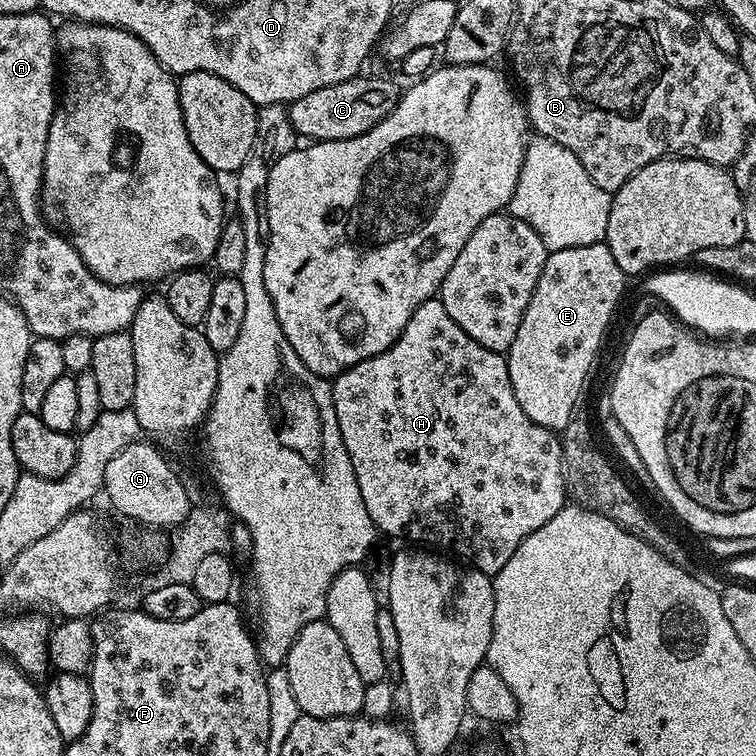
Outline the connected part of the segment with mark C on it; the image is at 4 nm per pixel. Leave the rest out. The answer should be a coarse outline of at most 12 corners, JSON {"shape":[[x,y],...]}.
{"shape":[[361,74],[287,105],[297,137],[358,138],[402,88]]}

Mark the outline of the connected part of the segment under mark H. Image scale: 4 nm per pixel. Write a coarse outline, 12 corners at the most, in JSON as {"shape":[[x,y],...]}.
{"shape":[[422,302],[331,381],[377,529],[494,578],[566,506],[507,359]]}

